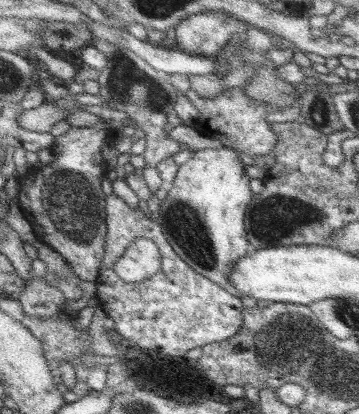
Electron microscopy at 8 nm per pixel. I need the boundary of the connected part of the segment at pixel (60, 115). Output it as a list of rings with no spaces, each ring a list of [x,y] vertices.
[[[46,102],[32,110],[18,115],[18,126],[24,130],[38,133],[49,133],[54,124],[68,118],[69,112],[60,108],[54,102]]]

